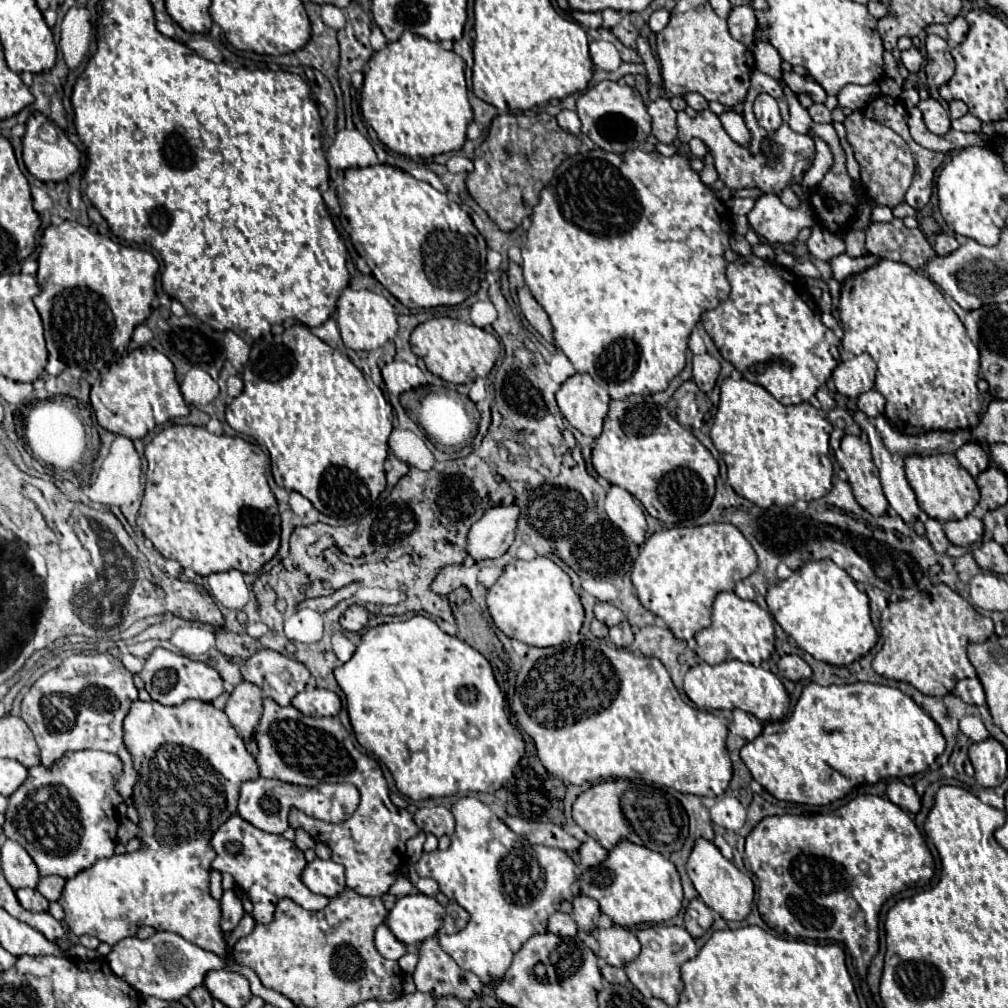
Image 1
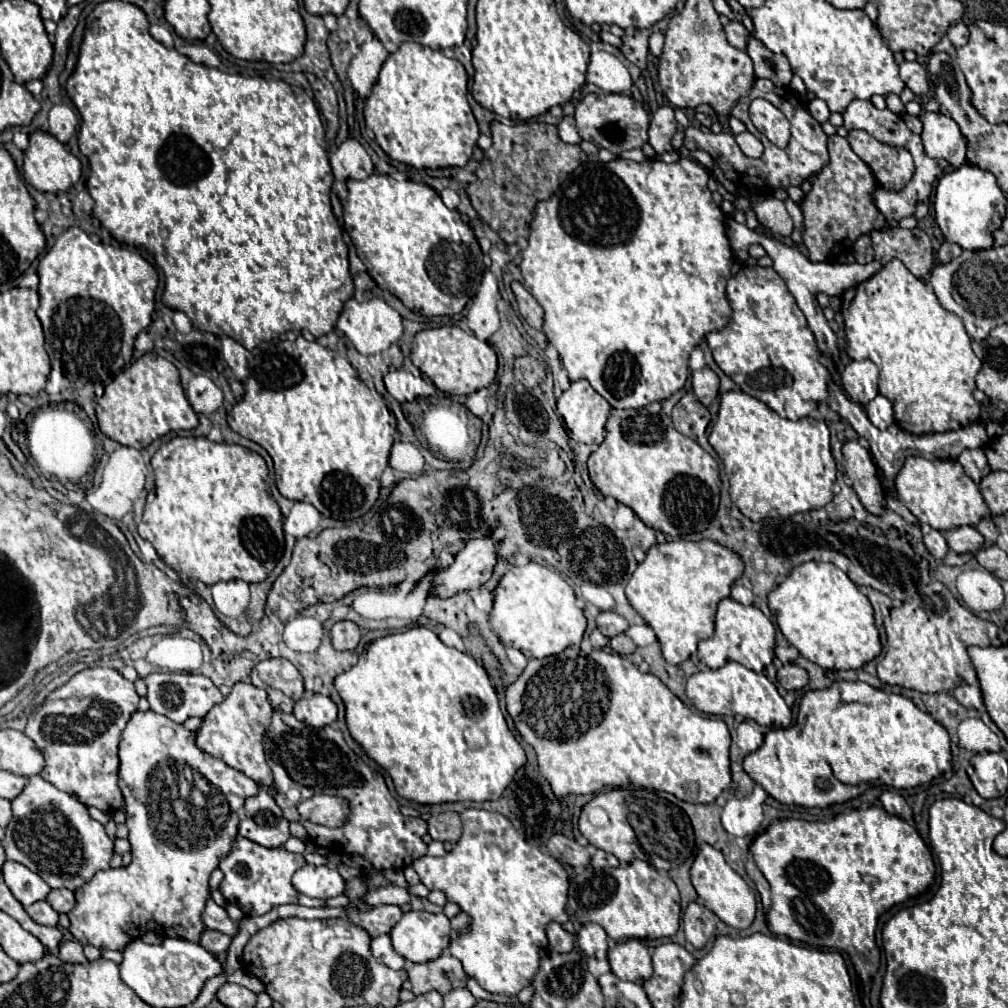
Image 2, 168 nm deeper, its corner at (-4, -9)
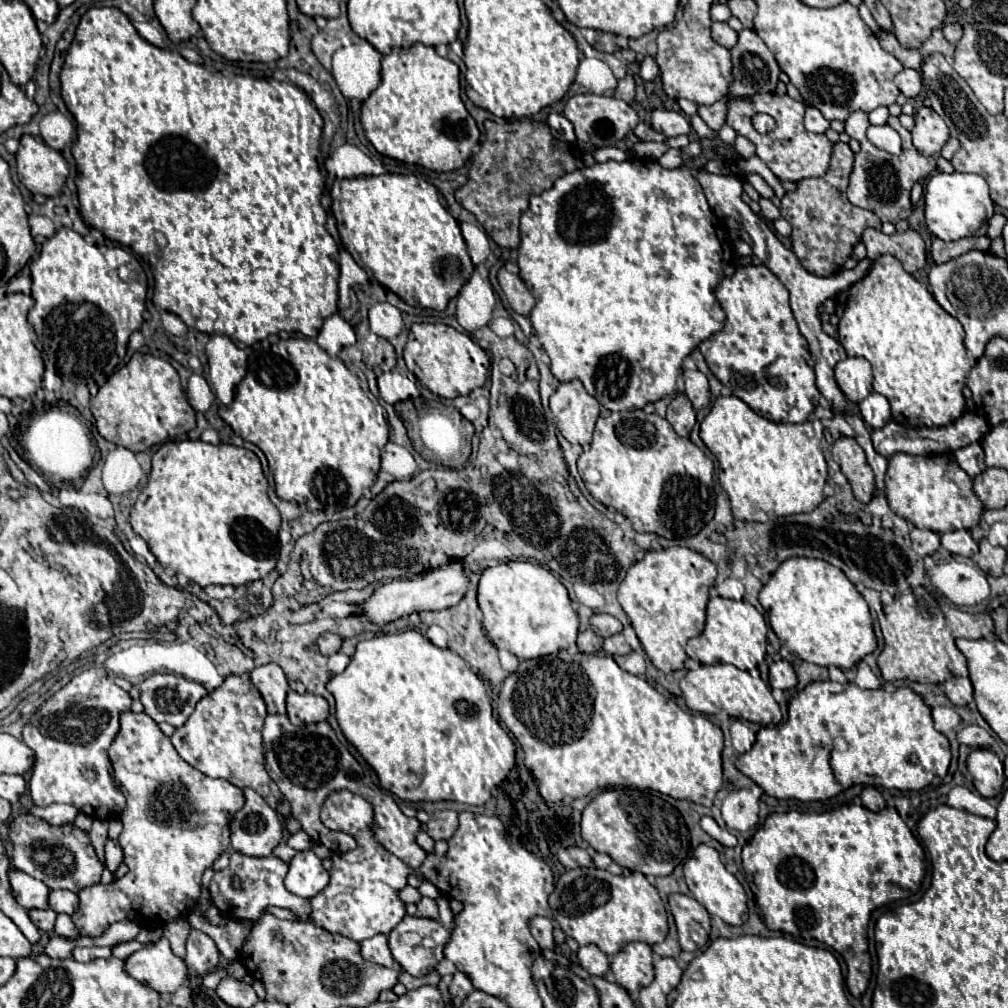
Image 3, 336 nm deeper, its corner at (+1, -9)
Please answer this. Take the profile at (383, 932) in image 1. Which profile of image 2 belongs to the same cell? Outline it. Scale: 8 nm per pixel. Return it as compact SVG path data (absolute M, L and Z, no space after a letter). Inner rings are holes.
M383 934L383 936L373 938L373 942L371 942L371 952L373 952L373 956L375 956L381 964L385 964L385 966L389 966L389 968L393 968L393 970L403 970L403 968L405 968L405 958L399 956L399 954L393 950L389 934Z

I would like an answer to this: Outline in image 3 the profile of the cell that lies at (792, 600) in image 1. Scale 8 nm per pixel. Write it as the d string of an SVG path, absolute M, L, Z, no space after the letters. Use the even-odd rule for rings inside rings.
M784 560L760 590L758 600L768 612L770 626L780 642L806 662L846 670L876 650L872 616L866 600L840 568L824 560Z

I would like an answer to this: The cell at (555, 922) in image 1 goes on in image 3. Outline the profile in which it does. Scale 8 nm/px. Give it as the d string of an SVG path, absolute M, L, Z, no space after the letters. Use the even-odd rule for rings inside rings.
M542 916L530 918L530 932L536 938L536 942L540 944L540 948L554 948L552 928L554 928L554 924L550 918L542 918Z

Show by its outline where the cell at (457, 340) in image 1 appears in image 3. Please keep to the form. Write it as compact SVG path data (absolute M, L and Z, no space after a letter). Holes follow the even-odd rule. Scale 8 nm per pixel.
M412 324L403 358L408 370L412 370L420 384L442 398L470 394L474 388L486 382L490 372L488 354L468 334L458 332L446 324Z

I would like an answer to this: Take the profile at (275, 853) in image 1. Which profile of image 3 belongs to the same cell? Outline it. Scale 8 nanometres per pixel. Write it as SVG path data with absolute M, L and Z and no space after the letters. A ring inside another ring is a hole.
M230 852L230 864L216 872L208 890L212 904L226 916L226 918L236 918L236 920L258 920L266 908L276 906L290 910L298 916L298 920L308 920L310 914L310 900L294 896L286 890L284 886L284 876L288 872L288 864L282 862L276 856L266 856L266 858L252 858L252 856L242 856L238 852Z

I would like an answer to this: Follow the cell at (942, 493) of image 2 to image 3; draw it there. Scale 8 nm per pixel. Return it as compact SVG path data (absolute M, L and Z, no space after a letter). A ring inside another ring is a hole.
M952 452L930 456L894 454L886 470L886 500L896 516L910 520L916 528L930 528L938 534L970 530L984 512L984 504L972 490L972 478L958 466Z

